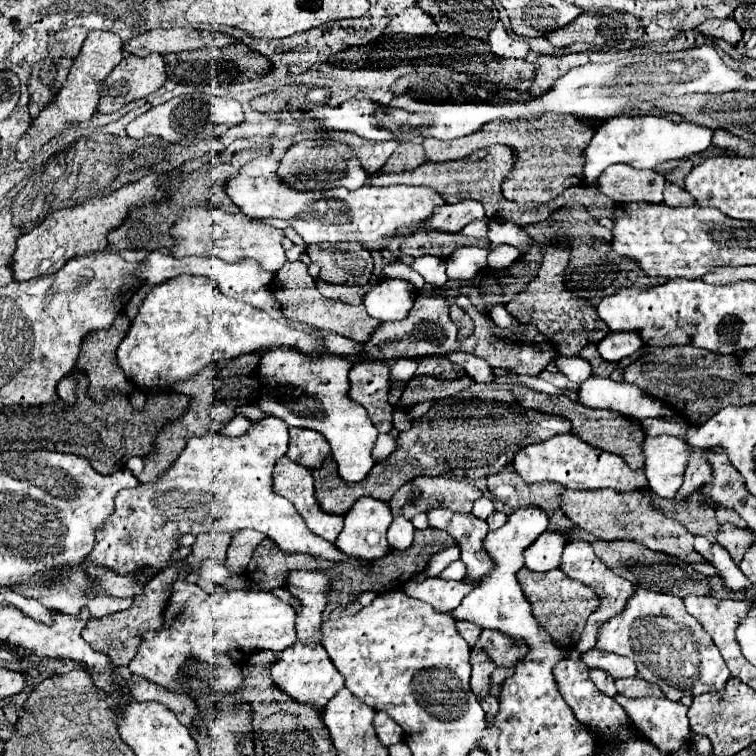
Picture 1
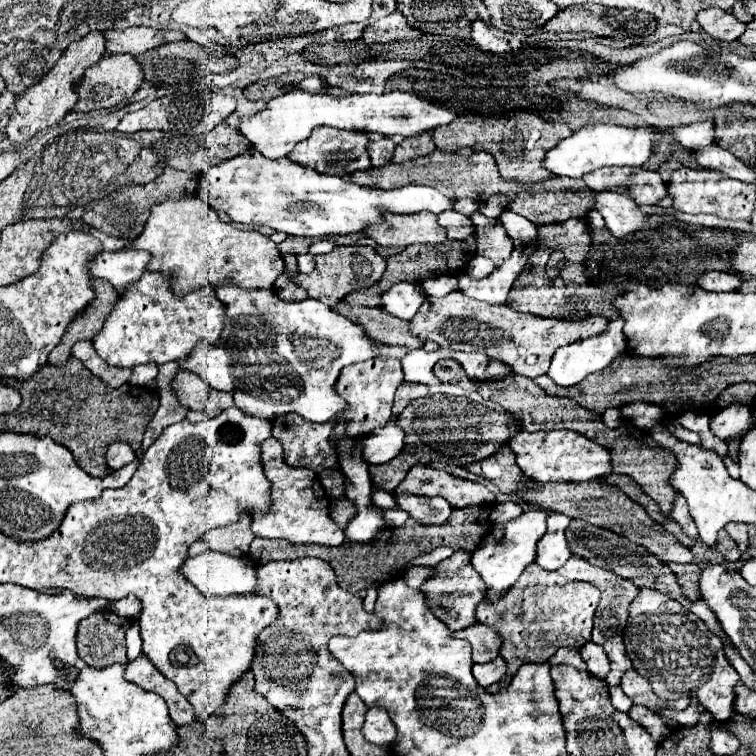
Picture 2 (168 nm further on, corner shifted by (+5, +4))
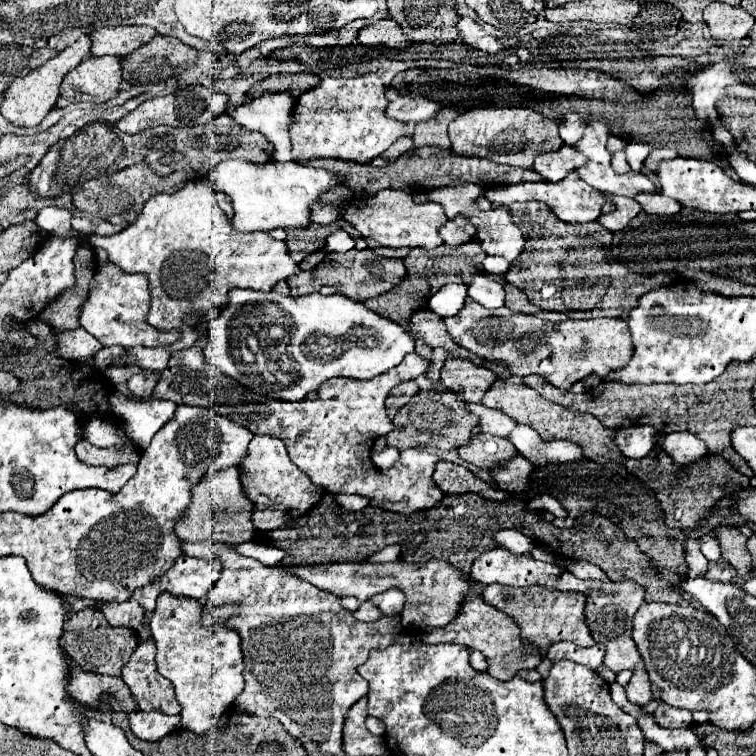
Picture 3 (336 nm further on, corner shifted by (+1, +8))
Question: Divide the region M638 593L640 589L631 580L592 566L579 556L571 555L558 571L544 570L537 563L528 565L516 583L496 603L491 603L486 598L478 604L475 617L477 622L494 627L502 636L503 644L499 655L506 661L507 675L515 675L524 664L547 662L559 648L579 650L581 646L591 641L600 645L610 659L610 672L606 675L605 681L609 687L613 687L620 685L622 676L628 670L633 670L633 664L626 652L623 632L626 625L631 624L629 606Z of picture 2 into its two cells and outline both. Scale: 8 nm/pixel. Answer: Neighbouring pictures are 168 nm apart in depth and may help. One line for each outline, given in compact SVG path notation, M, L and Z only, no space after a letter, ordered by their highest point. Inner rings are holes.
M571 555L571 558L558 569L558 573L566 580L571 582L587 582L596 586L597 590L600 590L601 596L594 613L591 642L600 645L610 659L610 672L608 672L605 678L607 685L609 687L620 685L622 676L628 670L633 670L633 664L626 652L623 632L626 629L626 625L631 624L629 606L636 599L638 593L640 593L640 589L631 580L626 580L613 572L603 570L603 568L592 566L588 561L576 555Z
M537 563L528 565L516 583L501 596L496 603L487 598L478 604L475 611L477 622L494 627L502 636L500 656L507 664L507 675L513 676L524 664L547 662L559 648L579 650L581 646L591 641L594 613L600 601L601 592L596 586L587 582L571 582L564 579L558 571L548 571Z

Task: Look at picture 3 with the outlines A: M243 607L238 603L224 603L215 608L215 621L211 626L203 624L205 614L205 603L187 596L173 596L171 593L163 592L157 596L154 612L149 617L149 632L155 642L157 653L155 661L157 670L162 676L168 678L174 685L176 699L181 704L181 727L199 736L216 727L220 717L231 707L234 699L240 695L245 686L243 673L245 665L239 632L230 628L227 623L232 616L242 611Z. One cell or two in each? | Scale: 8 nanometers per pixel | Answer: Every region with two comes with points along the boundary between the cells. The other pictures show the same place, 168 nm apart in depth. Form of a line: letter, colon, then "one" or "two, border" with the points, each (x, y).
A: one

